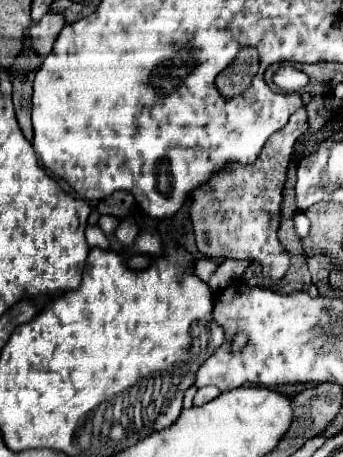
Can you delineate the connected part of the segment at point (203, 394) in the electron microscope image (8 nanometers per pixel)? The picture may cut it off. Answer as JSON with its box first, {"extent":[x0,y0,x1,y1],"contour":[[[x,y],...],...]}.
{"extent":[194,387,220,407],"contour":[[[204,387],[204,389],[198,389],[198,393],[196,393],[196,397],[194,397],[194,405],[196,405],[196,407],[202,407],[202,405],[206,405],[208,401],[216,399],[218,395],[220,395],[220,391],[218,391],[216,387]]]}

